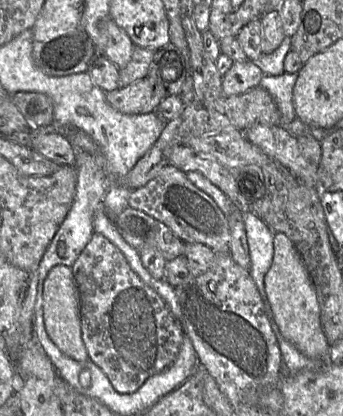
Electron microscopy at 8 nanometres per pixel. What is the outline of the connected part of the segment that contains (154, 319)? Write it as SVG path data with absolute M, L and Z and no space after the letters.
M94 231L72 266L72 272L80 294L82 339L89 359L104 372L117 392L135 392L148 378L162 372L175 361L184 335L180 321L159 294L130 268L123 253L114 244Z

